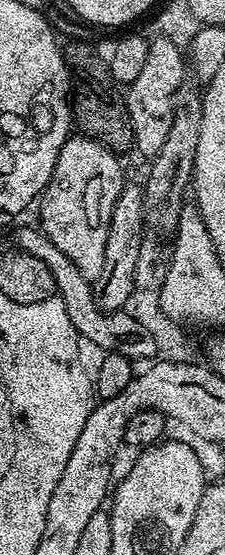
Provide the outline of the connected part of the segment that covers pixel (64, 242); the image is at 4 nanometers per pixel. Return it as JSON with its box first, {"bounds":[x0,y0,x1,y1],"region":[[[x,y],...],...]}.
{"bounds":[37,138,124,280],"region":[[[67,138],[60,148],[60,156],[56,156],[56,168],[52,168],[52,176],[37,203],[42,233],[57,248],[61,257],[72,260],[78,271],[91,280],[100,276],[100,267],[104,265],[108,224],[112,220],[112,208],[124,185],[118,158],[115,151],[104,148],[91,138]]]}

